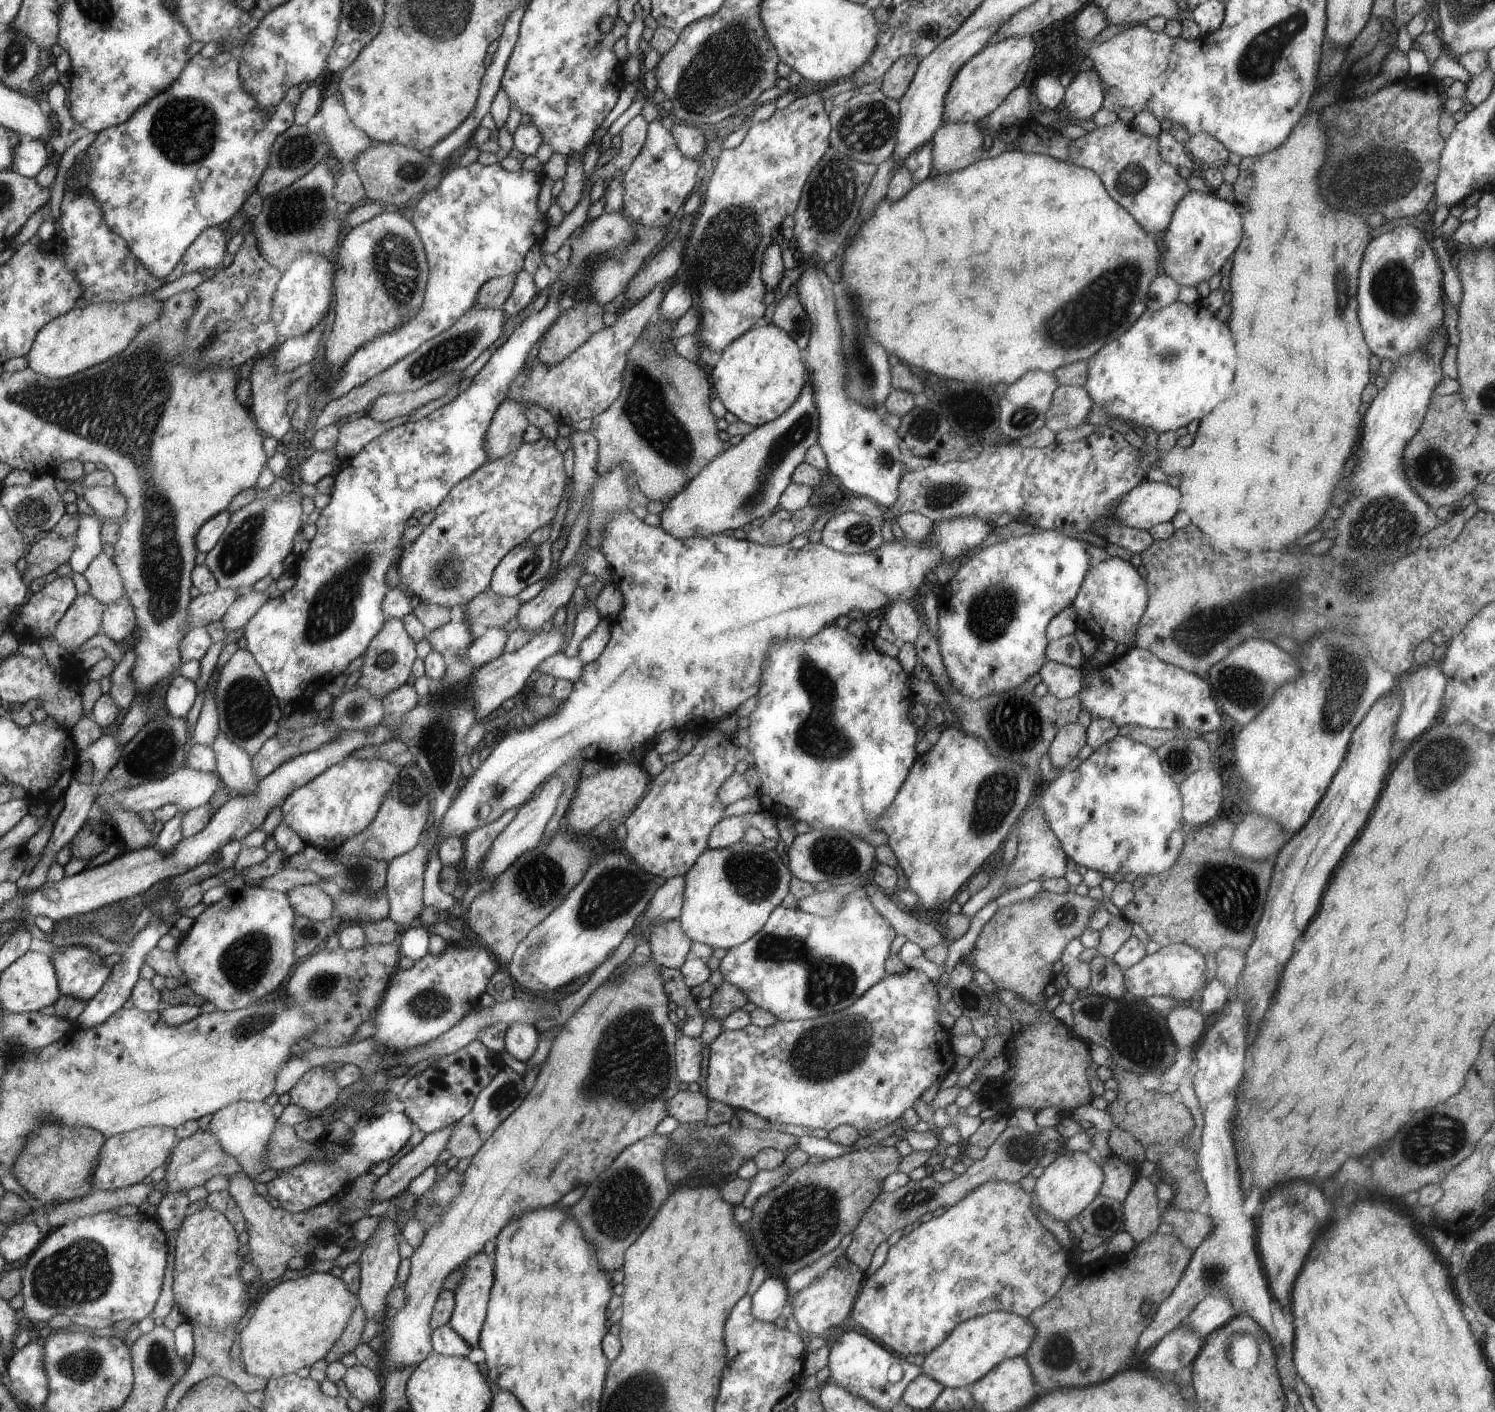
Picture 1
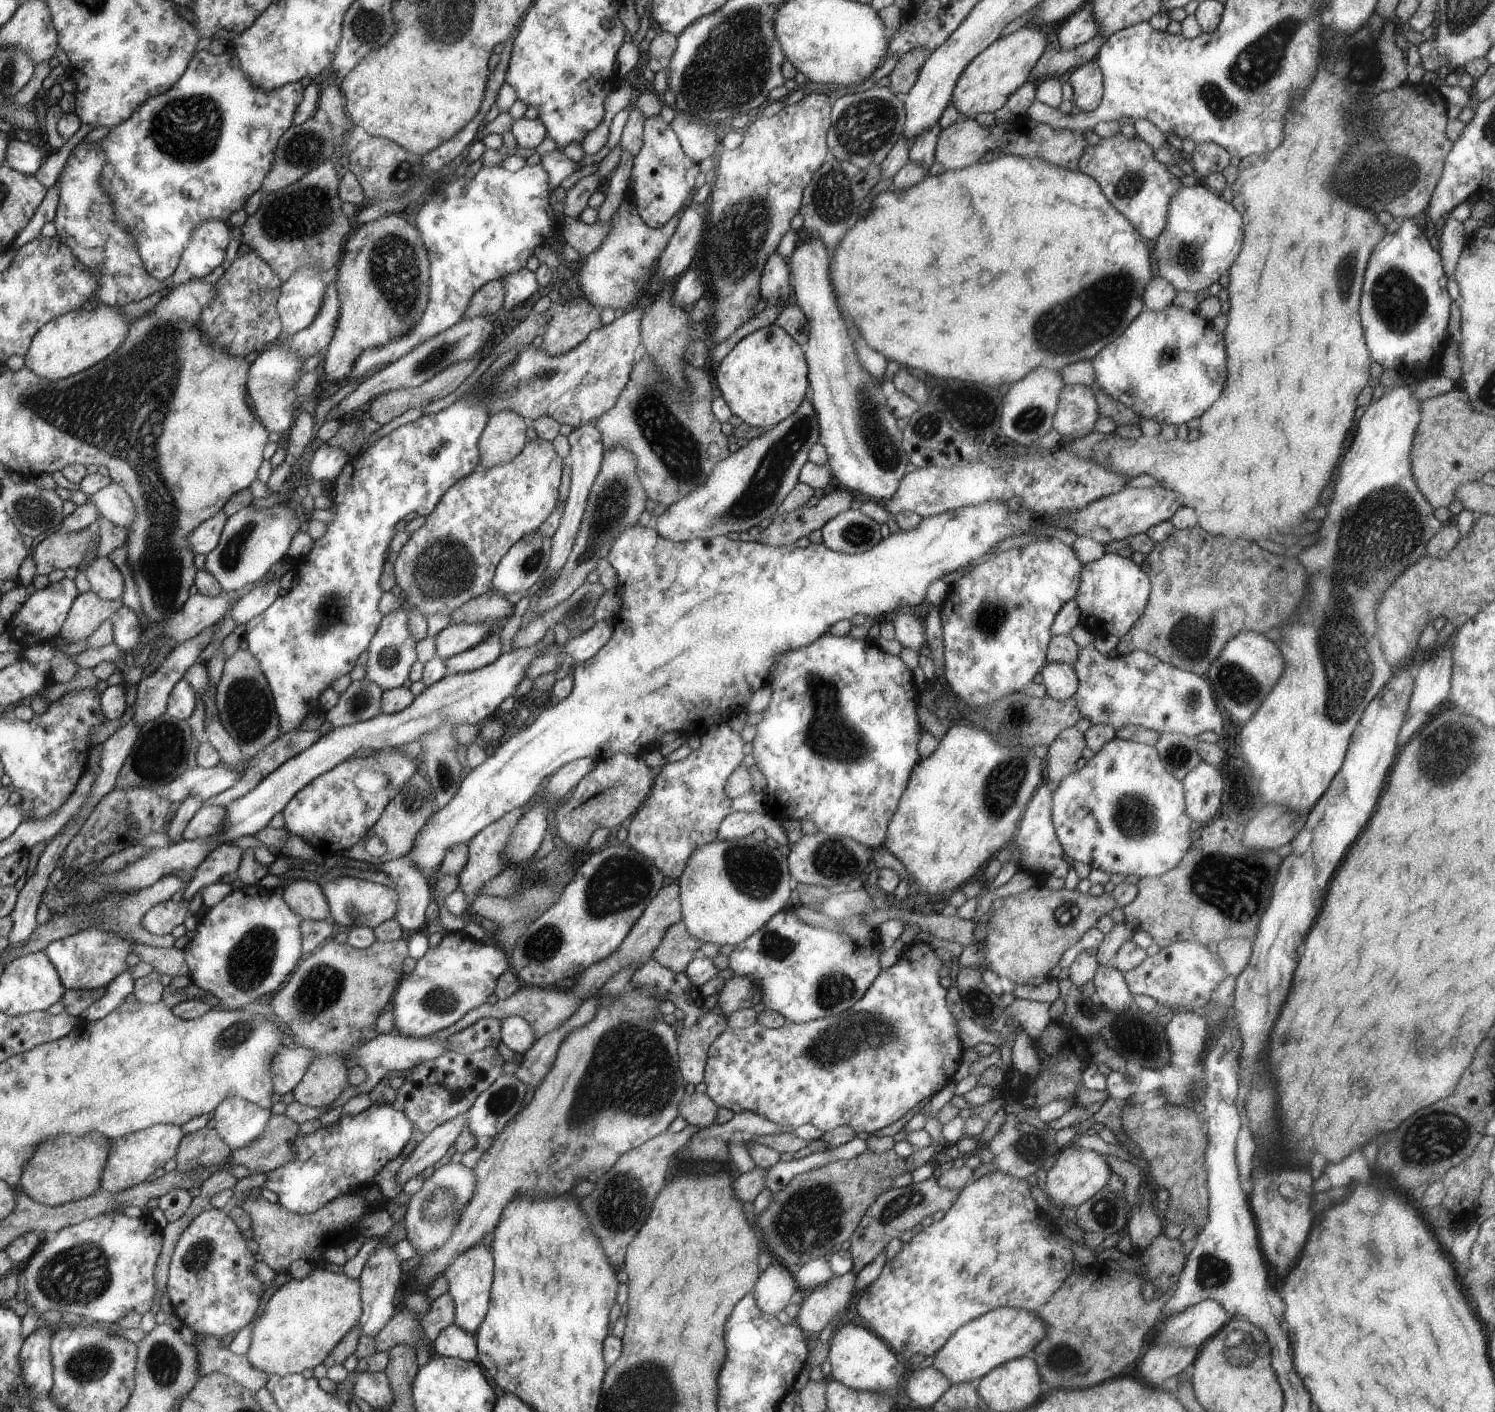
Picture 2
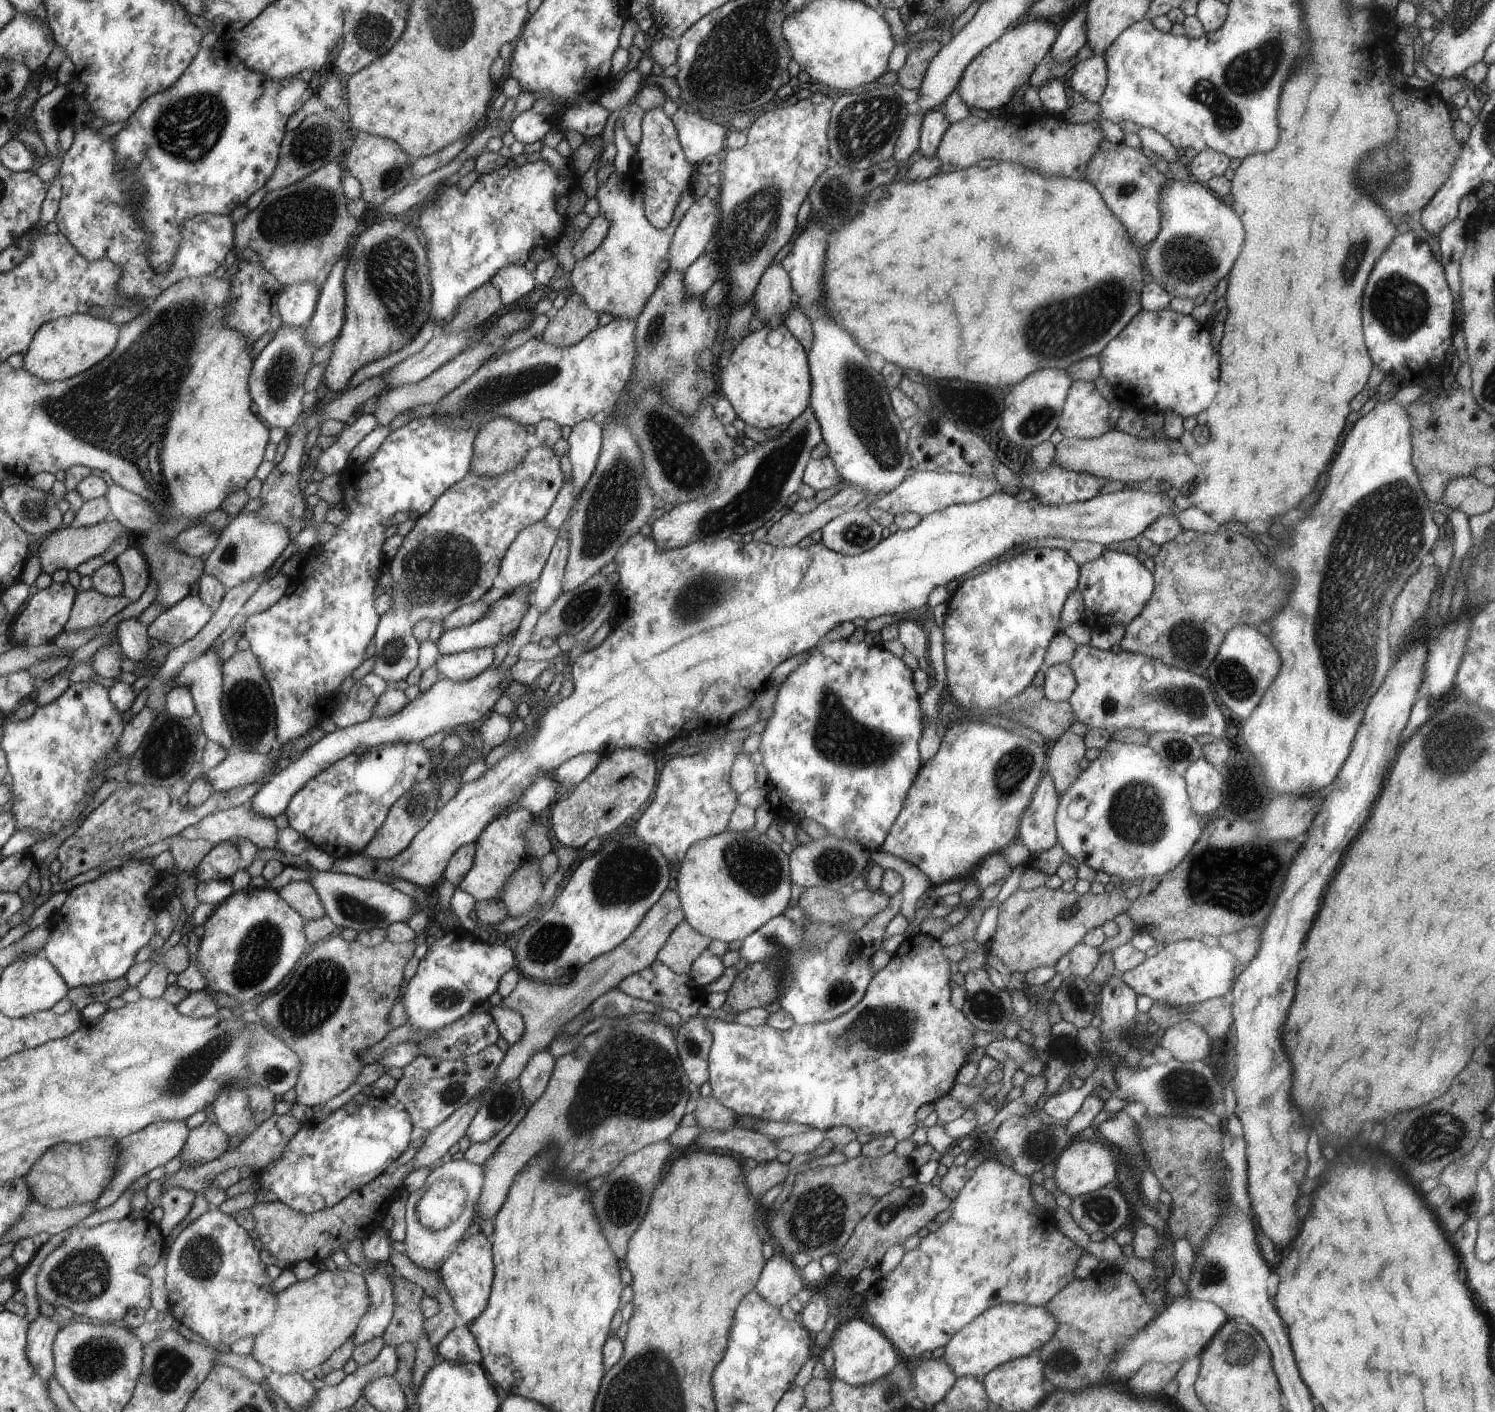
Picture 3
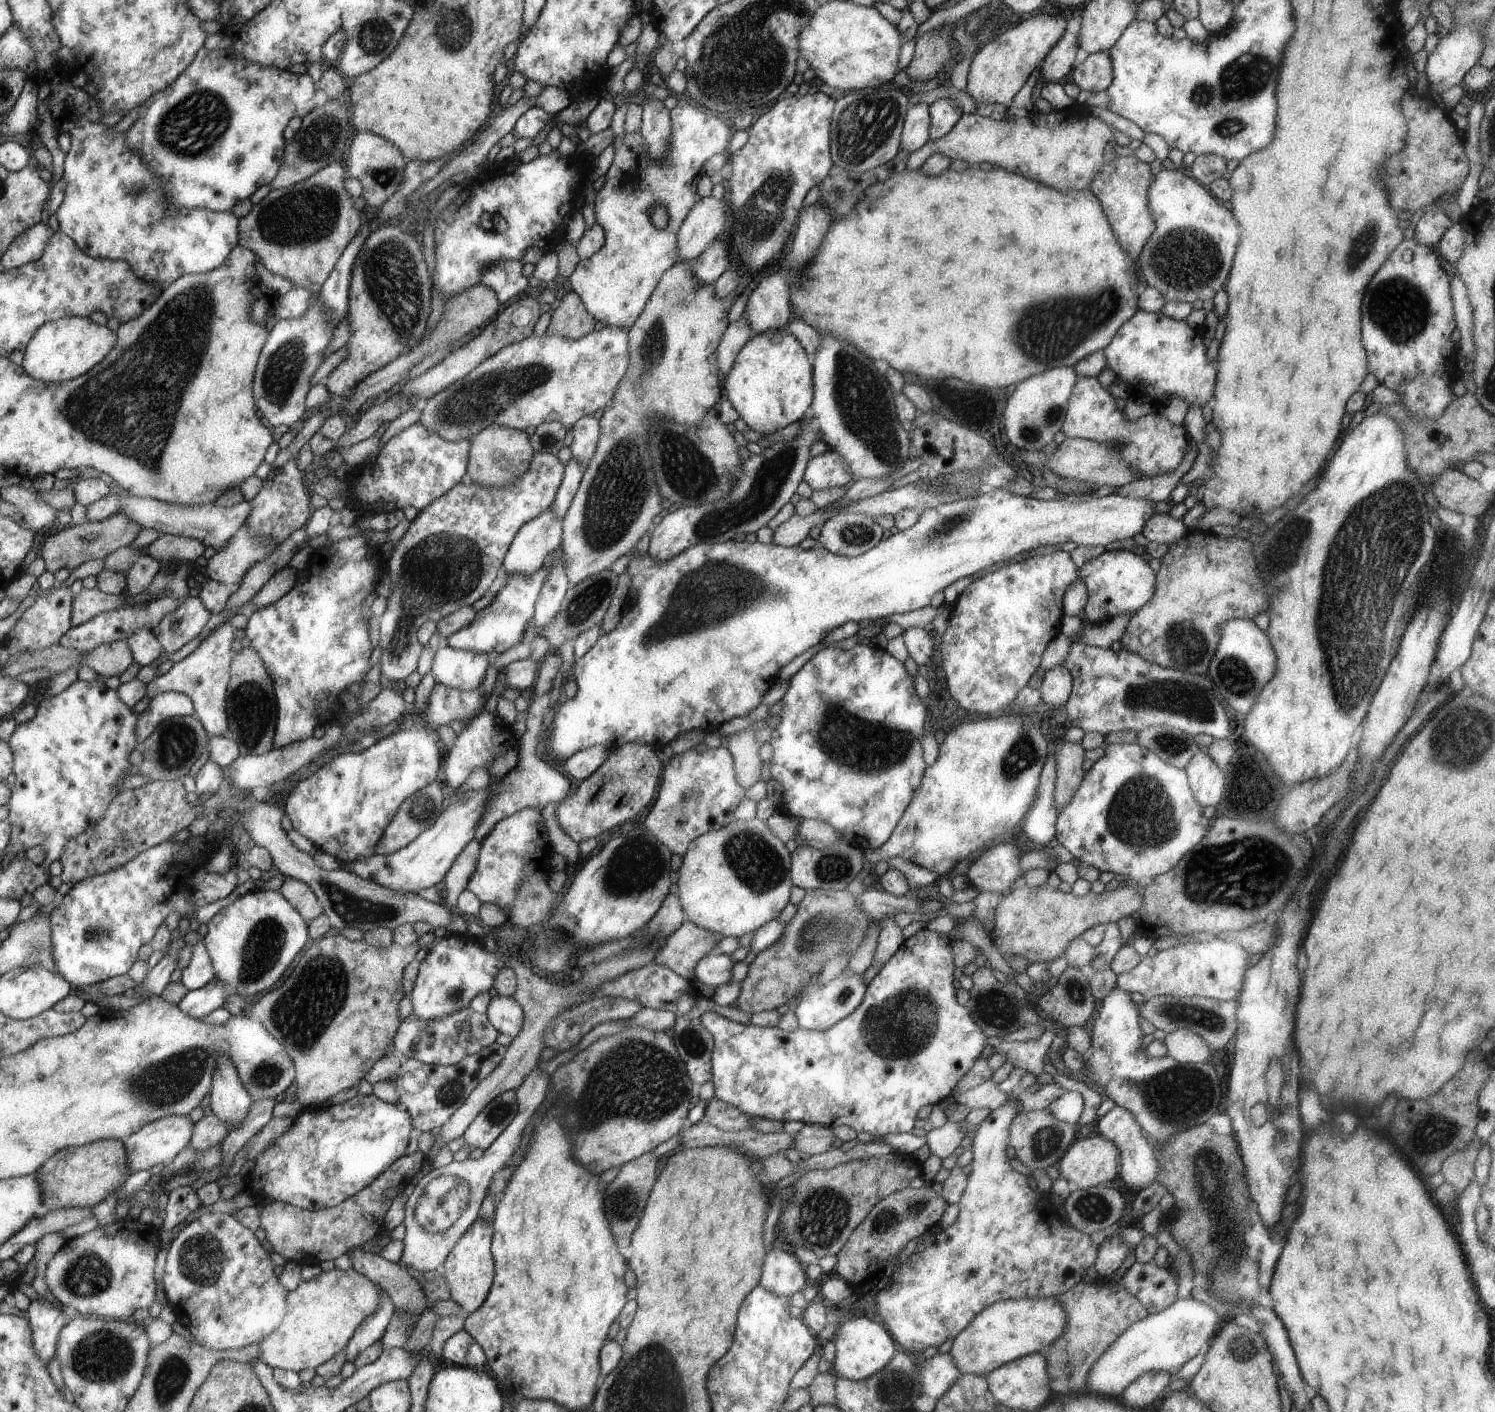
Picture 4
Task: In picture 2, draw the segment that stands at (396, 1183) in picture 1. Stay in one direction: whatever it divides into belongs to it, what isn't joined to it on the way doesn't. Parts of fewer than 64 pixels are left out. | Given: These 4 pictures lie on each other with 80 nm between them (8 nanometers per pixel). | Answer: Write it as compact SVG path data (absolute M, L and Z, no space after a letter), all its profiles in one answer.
M460 1114L432 1130L407 1156L396 1173L397 1182L404 1186L410 1178L435 1165L456 1143L460 1134L467 1128L467 1122L465 1114Z

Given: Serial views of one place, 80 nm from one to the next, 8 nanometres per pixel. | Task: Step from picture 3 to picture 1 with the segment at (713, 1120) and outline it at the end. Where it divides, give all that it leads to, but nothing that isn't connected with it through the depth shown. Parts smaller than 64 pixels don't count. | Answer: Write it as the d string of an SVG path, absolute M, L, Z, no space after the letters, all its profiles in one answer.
M680 1091L667 1104L667 1113L674 1116L681 1125L701 1123L709 1118L710 1099L702 1093Z

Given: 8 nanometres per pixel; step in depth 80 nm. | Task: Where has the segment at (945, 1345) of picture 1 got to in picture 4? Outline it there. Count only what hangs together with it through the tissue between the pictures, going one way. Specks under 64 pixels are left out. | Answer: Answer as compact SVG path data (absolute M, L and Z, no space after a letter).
M1021 1298L998 1301L977 1314L956 1335L950 1353L962 1373L987 1375L999 1366L1035 1353L1046 1354L1048 1346L1062 1336L1066 1328L1066 1312L1052 1298Z

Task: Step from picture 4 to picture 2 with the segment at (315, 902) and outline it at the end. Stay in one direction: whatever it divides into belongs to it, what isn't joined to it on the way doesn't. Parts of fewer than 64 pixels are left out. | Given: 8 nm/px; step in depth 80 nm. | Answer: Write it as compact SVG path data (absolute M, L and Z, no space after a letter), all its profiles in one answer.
M304 879L290 880L281 889L283 898L291 905L291 909L303 919L321 921L328 919L331 912L330 903L323 893L323 887L315 881Z

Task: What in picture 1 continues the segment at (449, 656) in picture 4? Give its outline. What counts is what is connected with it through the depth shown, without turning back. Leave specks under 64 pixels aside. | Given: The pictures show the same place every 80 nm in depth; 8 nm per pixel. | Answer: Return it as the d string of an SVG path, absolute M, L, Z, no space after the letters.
M488 628L480 637L476 637L474 644L467 650L466 660L472 666L481 668L504 653L504 646L508 638L508 632L503 628Z

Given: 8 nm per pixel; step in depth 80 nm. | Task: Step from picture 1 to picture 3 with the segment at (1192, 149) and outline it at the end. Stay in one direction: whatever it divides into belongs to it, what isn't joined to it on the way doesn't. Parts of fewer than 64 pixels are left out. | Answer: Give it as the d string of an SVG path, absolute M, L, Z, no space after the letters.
M1212 148L1200 150L1194 160L1186 162L1189 176L1199 184L1207 185L1210 178L1223 176L1229 167L1230 158L1222 152L1216 152Z

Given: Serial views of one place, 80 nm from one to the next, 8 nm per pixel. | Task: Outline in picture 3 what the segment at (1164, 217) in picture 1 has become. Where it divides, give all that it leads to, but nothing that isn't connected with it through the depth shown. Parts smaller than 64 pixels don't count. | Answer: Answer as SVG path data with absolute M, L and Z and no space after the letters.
M1124 142L1118 144L1118 147L1116 151L1098 150L1096 155L1092 156L1092 160L1088 160L1088 166L1084 168L1085 180L1092 182L1092 186L1096 186L1096 189L1102 194L1108 208L1112 210L1113 214L1116 214L1116 218L1128 230L1129 238L1132 238L1134 246L1143 249L1152 243L1160 232L1160 220L1162 220L1160 194L1162 194L1164 186L1168 184L1171 177L1169 177L1170 174L1162 174L1156 169L1156 164L1142 152L1142 147L1132 148Z

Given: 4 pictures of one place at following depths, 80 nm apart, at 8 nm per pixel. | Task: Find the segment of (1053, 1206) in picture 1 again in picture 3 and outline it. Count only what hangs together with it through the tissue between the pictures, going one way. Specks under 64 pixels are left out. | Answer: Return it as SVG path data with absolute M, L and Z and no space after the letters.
M1081 1136L1073 1139L1054 1164L1056 1170L1052 1178L1055 1180L1057 1189L1062 1190L1072 1199L1100 1190L1117 1178L1116 1158L1112 1150L1100 1142L1094 1142Z

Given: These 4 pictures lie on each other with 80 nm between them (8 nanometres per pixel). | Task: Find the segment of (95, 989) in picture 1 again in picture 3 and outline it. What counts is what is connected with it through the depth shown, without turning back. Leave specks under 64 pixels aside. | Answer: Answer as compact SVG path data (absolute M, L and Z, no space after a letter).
M134 858L134 860L124 862L122 867L118 866L114 870L104 872L92 882L76 886L68 894L62 907L52 914L50 920L54 930L42 950L48 962L54 963L58 968L59 975L66 980L68 987L95 986L124 977L134 965L136 952L142 946L146 946L152 940L152 936L157 934L156 914L160 907L165 906L165 902L155 901L153 903L148 898L148 892L163 876L155 872L151 861L151 859L138 860L138 858Z

